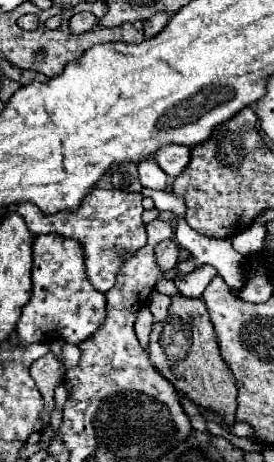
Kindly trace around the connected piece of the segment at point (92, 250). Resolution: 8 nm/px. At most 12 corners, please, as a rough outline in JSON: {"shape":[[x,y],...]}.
{"shape":[[94,187],[76,211],[16,211],[34,235],[84,245],[106,293],[127,253],[147,242],[143,195]]}

